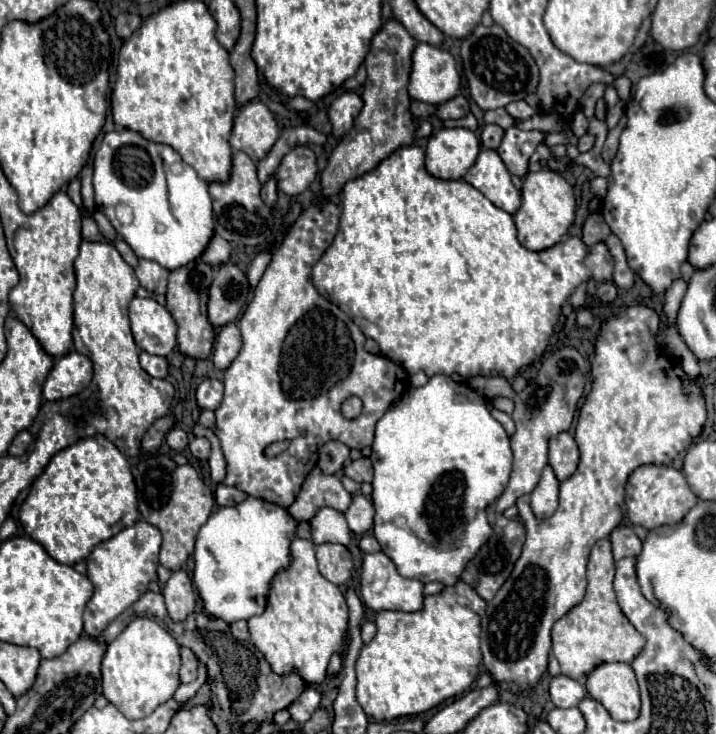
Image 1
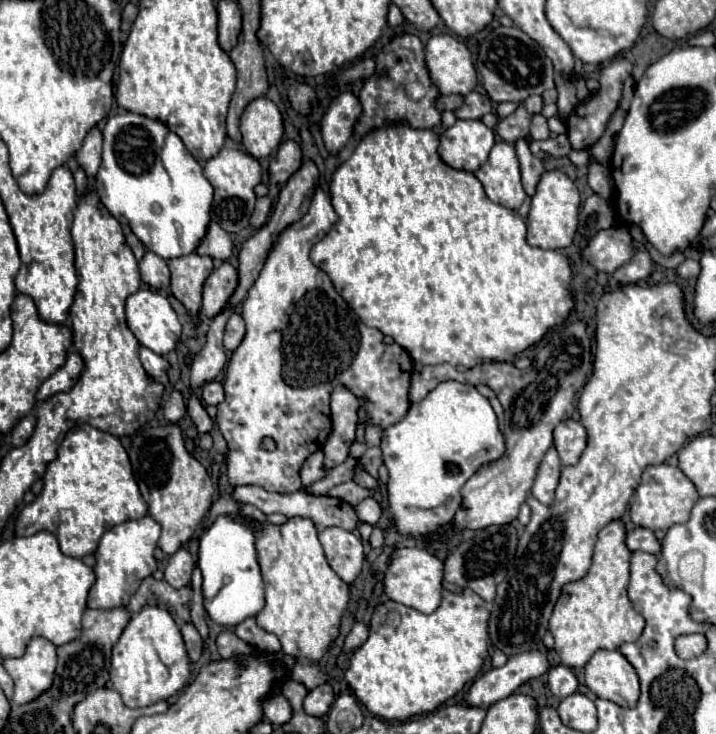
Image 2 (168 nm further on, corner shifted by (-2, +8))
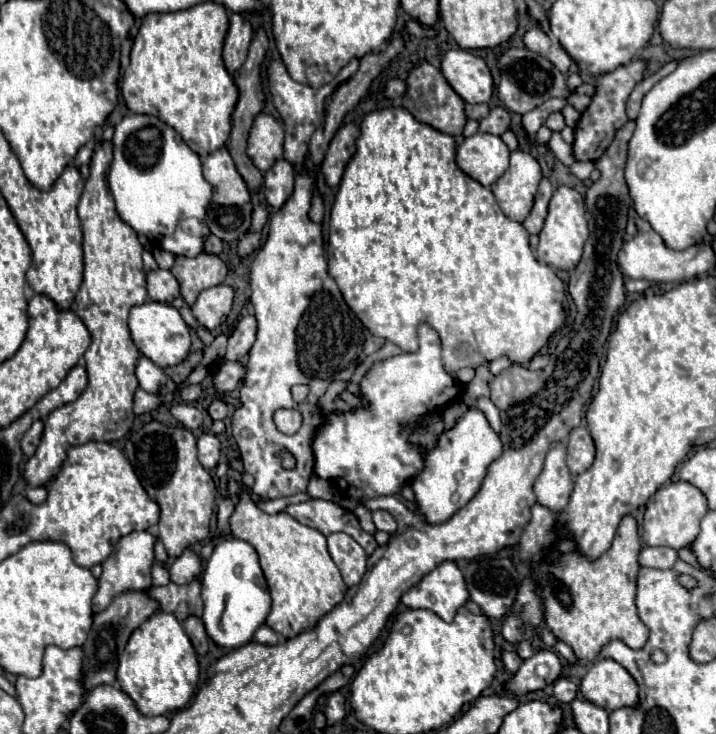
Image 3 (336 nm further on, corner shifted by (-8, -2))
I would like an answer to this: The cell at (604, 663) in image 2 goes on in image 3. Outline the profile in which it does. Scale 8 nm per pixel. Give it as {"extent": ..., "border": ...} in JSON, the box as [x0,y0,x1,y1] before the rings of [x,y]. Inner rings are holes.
{"extent":[580,658,638,712],"border":[[[602,658],[588,668],[586,676],[582,678],[580,692],[586,700],[604,708],[606,712],[634,708],[638,704],[636,680],[612,658]]]}

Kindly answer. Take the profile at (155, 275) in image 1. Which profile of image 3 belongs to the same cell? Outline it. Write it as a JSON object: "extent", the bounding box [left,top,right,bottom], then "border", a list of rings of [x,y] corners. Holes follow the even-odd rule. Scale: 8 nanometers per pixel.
{"extent":[146,268,180,304],"border":[[[156,268],[156,270],[146,274],[146,282],[148,282],[148,296],[156,302],[168,302],[170,304],[174,298],[180,296],[178,280],[172,276],[170,270]]]}

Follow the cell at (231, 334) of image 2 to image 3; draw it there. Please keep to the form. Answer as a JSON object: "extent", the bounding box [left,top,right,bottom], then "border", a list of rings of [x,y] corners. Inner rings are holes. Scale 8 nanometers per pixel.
{"extent":[226,314,256,360],"border":[[[252,314],[242,316],[234,328],[234,332],[228,338],[228,350],[226,350],[226,358],[228,360],[242,360],[252,344],[256,340],[256,320]]]}

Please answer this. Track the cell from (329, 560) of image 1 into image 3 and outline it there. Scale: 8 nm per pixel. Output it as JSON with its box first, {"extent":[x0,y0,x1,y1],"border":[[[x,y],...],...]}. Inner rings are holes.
{"extent":[328,532,368,586],"border":[[[338,532],[328,536],[328,550],[332,560],[340,568],[346,586],[356,586],[362,574],[366,572],[366,560],[368,560],[362,546],[348,534]]]}

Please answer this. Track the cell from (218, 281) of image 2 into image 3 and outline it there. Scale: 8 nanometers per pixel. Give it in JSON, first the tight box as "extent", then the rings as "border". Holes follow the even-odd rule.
{"extent":[192,284,234,332],"border":[[[218,284],[200,292],[196,304],[192,306],[192,312],[204,328],[214,332],[226,322],[232,310],[232,300],[234,300],[234,290],[228,284]]]}

